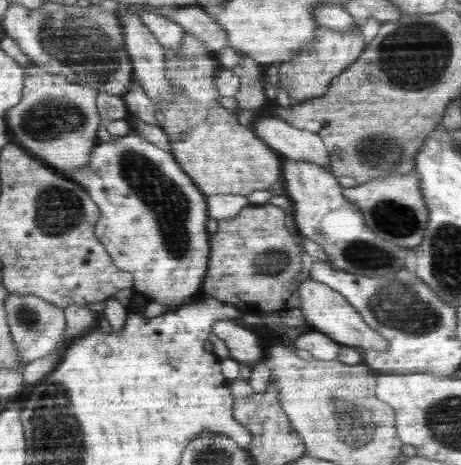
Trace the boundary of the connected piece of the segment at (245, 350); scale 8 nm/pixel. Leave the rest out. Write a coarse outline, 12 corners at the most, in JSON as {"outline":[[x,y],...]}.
{"outline":[[222,320],[211,333],[230,358],[253,369],[264,360],[258,338],[238,320]]}

